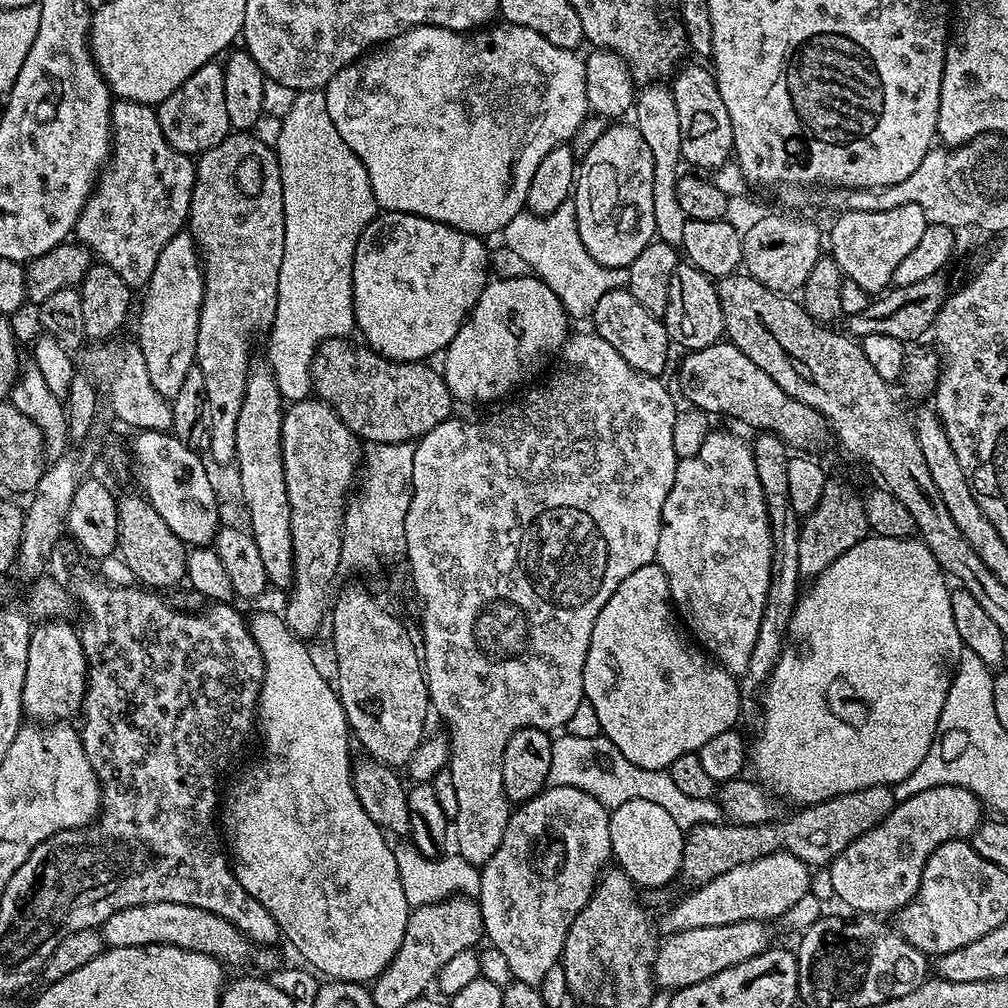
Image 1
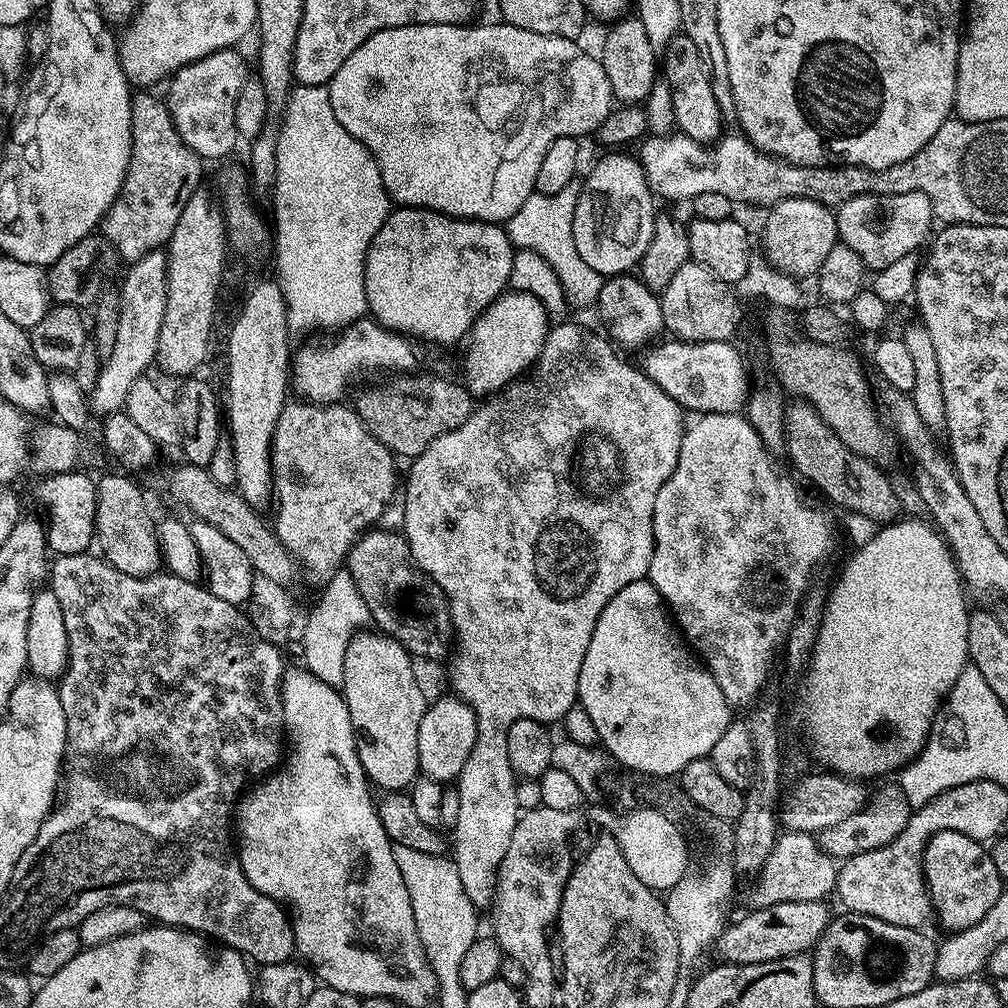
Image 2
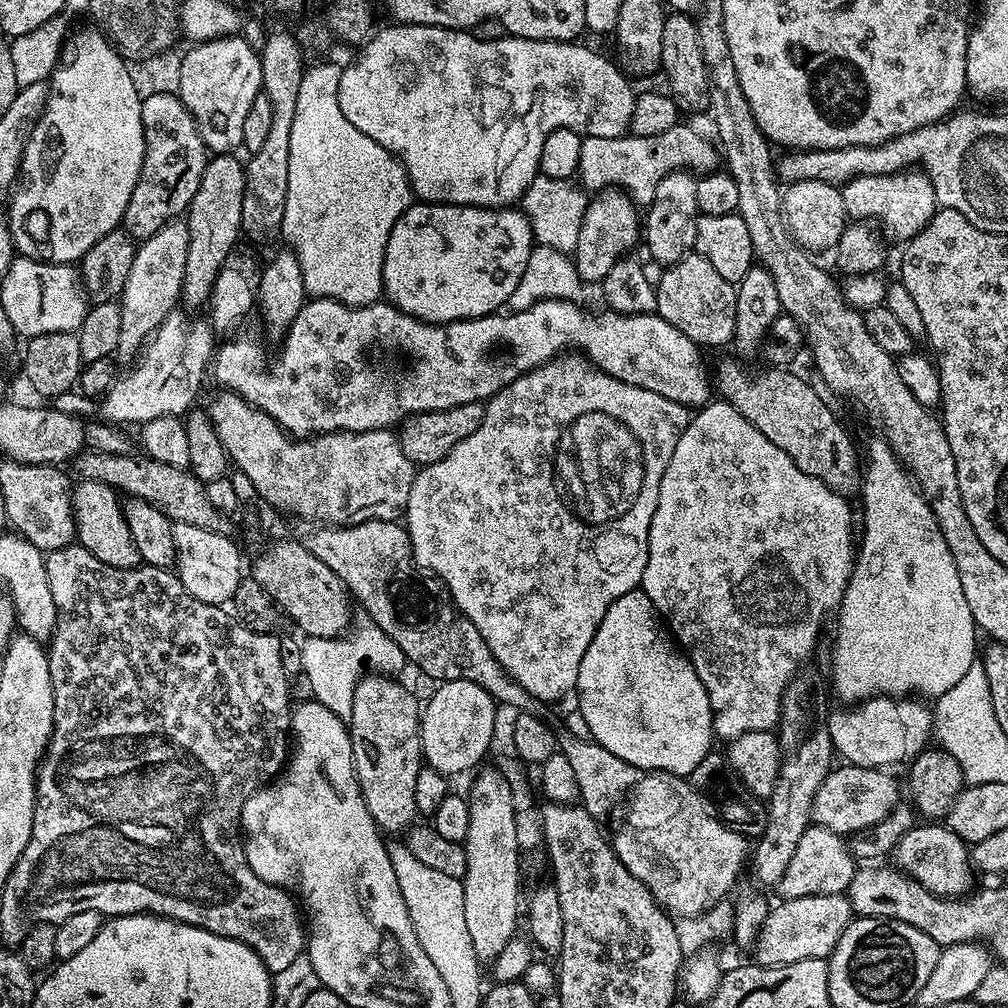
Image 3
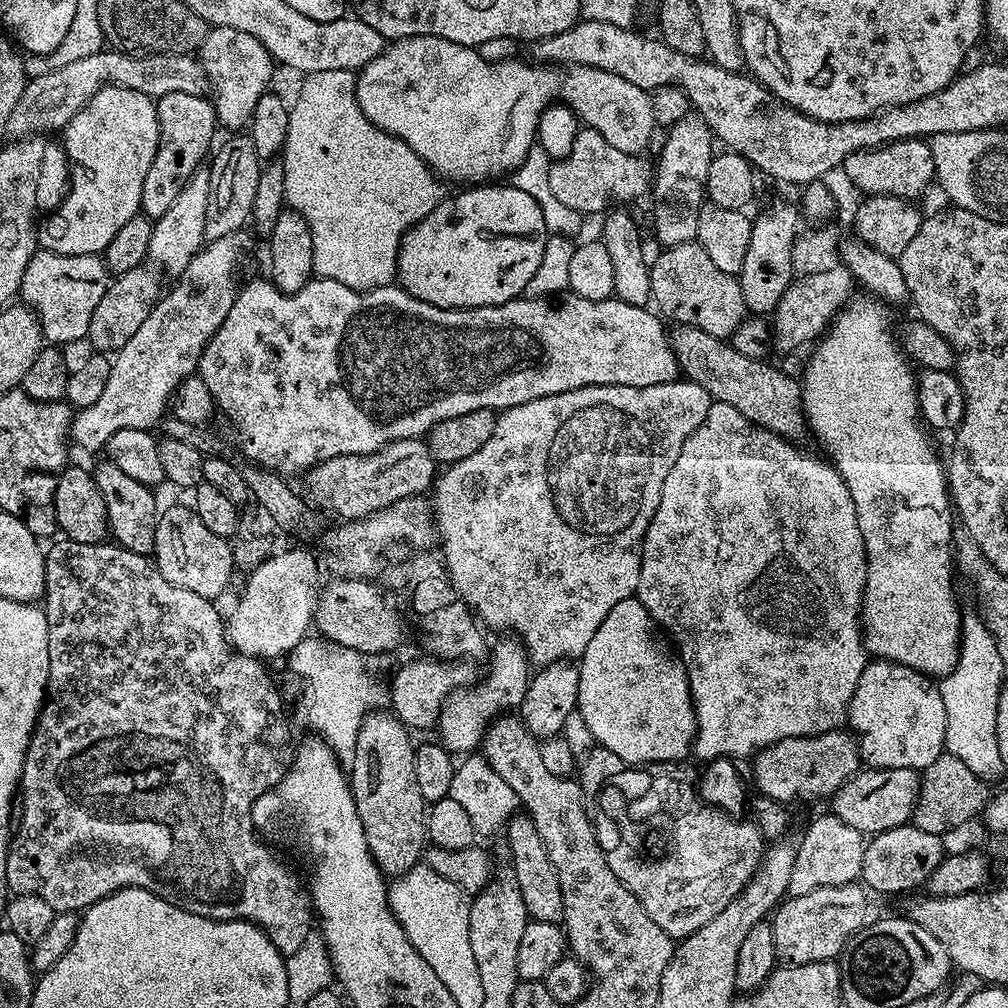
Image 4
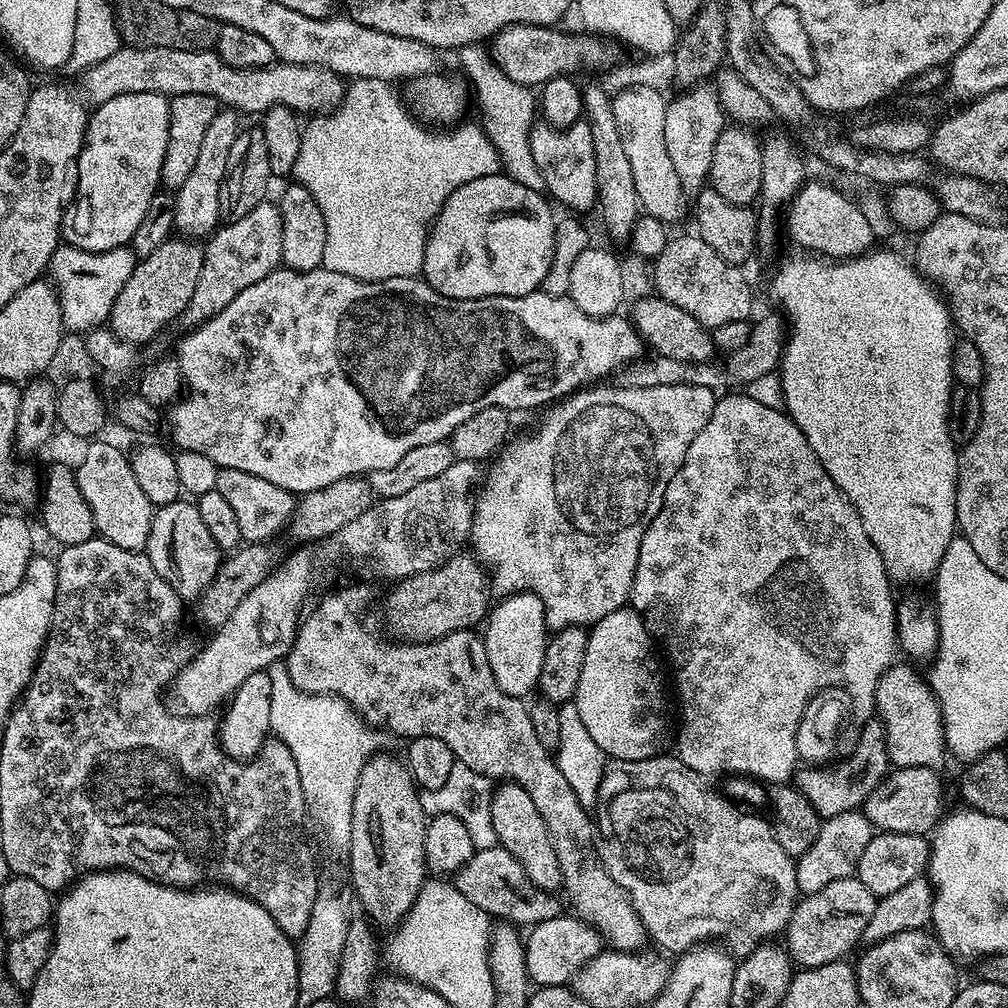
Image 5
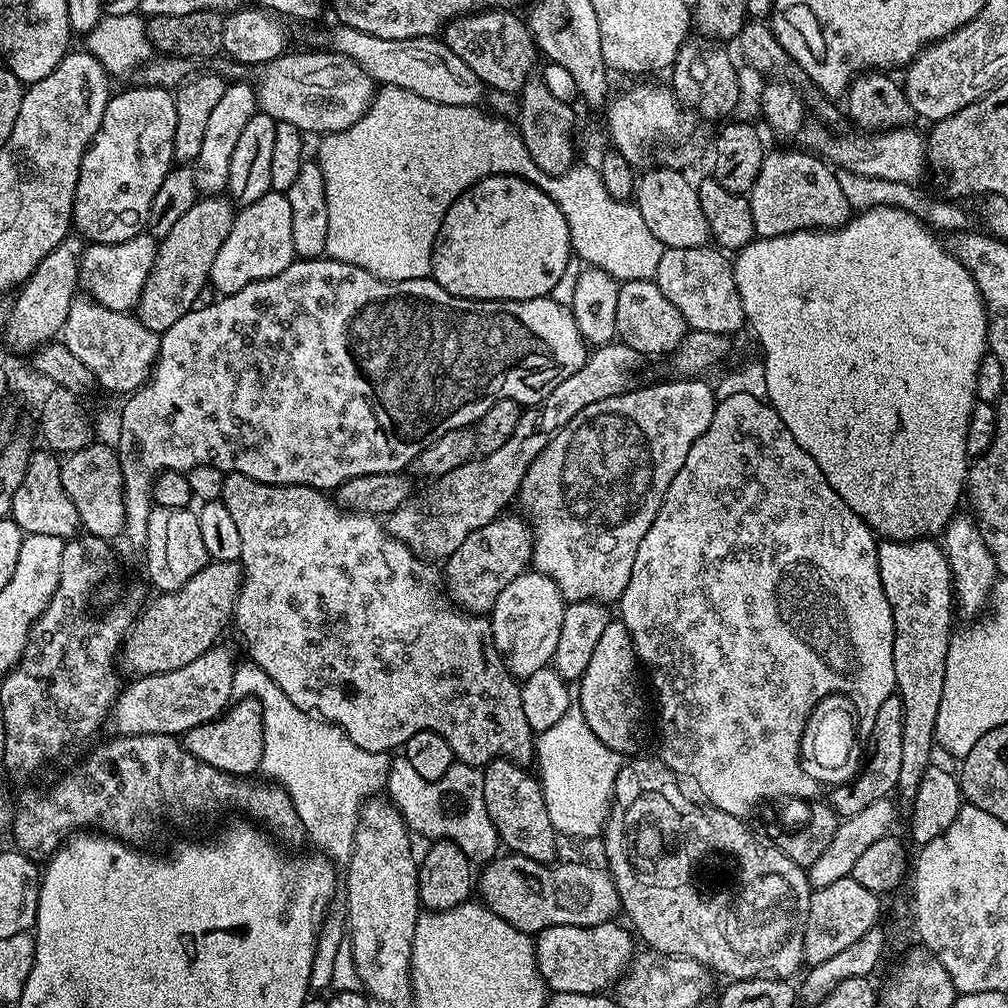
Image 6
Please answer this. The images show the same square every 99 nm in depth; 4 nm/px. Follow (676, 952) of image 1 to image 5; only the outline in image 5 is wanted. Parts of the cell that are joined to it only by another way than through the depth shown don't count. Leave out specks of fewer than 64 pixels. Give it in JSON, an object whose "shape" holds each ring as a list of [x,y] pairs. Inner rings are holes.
{"shape":[[[855,875],[830,882],[830,886],[820,892],[805,895],[797,903],[786,929],[786,951],[792,957],[793,965],[801,969],[817,968],[835,960],[844,960],[847,952],[856,943],[861,943],[866,922],[870,922],[870,914],[874,914],[877,899]]]}

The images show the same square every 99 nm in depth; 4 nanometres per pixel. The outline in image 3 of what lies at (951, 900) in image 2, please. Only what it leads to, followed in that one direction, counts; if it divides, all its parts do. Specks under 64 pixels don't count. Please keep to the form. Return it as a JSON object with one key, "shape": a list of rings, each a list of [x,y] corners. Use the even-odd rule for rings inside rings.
{"shape":[[[920,822],[902,834],[894,851],[895,867],[917,880],[926,891],[945,898],[960,898],[971,893],[972,857],[969,845],[959,836],[959,831],[940,822]],[[944,827],[944,828],[943,828]],[[952,831],[952,832],[951,832]]]}

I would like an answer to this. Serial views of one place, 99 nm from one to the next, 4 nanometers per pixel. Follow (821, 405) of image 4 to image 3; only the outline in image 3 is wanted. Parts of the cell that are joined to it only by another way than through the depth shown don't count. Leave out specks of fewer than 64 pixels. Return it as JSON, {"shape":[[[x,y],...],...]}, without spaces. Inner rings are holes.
{"shape":[[[877,438],[872,445],[868,448],[868,460],[866,456],[866,463],[862,468],[862,488],[864,484],[864,541],[859,541],[858,551],[854,556],[854,563],[852,565],[852,576],[848,580],[848,585],[844,591],[844,597],[840,600],[840,606],[838,609],[838,615],[835,617],[836,620],[836,645],[832,648],[832,688],[841,696],[842,699],[848,700],[844,702],[863,702],[868,701],[875,696],[887,696],[895,698],[904,698],[909,694],[915,694],[920,698],[935,698],[946,694],[946,690],[950,690],[950,686],[955,686],[959,680],[966,674],[966,670],[970,670],[972,663],[975,663],[978,658],[978,648],[976,652],[976,636],[978,637],[978,629],[974,618],[970,614],[970,605],[966,602],[966,594],[962,594],[962,581],[958,579],[958,566],[954,566],[954,554],[950,554],[950,546],[946,546],[946,538],[942,538],[942,530],[938,526],[938,522],[934,518],[934,514],[930,510],[930,506],[925,502],[924,497],[920,495],[919,491],[914,487],[913,481],[906,475],[905,469],[902,467],[896,455],[892,452],[892,447],[888,445],[883,439]]]}

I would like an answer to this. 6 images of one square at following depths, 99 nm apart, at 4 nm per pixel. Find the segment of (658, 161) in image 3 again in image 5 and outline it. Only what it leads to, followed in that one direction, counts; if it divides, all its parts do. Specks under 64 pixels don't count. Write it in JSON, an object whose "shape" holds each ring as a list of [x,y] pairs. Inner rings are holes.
{"shape":[[[581,118],[569,128],[553,128],[547,122],[533,123],[530,154],[534,154],[534,166],[538,166],[538,174],[542,174],[543,191],[555,203],[560,202],[572,209],[569,211],[578,214],[595,207],[597,186],[594,166],[596,163],[592,131],[587,119]]]}

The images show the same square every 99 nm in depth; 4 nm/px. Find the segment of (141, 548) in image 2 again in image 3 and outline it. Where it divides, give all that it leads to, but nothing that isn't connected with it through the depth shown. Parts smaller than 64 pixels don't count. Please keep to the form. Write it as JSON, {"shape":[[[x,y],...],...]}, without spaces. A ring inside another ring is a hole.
{"shape":[[[81,479],[80,485],[71,489],[72,514],[76,518],[78,542],[86,550],[115,568],[134,568],[141,563],[138,546],[132,537],[124,516],[121,497],[117,489],[97,480]]]}

